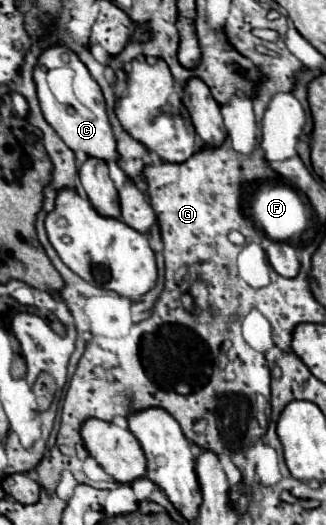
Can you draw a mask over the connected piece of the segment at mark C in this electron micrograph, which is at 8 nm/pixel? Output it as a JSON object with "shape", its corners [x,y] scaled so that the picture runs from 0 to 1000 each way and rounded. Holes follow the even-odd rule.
{"shape":[[[199,86],[144,90],[144,109],[120,109],[120,124],[101,135],[101,150],[107,150],[107,162],[113,162],[113,189],[120,189],[132,223],[175,250],[175,257],[206,272],[206,280],[218,280],[230,291],[261,291],[261,295],[304,299],[304,303],[322,303],[322,307],[359,307],[353,261],[347,261],[347,250],[340,250],[340,238],[334,238],[334,227],[328,227],[328,215],[322,215],[316,177],[310,177],[298,154],[267,135],[261,120],[218,93],[206,93]],[[126,124],[138,128],[138,135],[150,135],[163,128],[199,128],[199,124],[230,135],[230,185],[255,200],[248,208],[230,208],[224,200],[181,196],[169,189],[169,181],[156,177],[156,170],[144,162],[144,150],[138,150],[144,139],[126,131]]]}

